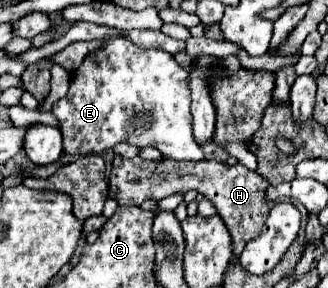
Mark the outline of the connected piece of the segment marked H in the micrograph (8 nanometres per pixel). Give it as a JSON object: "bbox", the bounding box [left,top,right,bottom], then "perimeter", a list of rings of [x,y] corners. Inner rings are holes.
{"bbox":[109,155,273,255],"perimeter":[[[115,155],[113,169],[109,175],[109,197],[117,201],[117,205],[141,205],[145,199],[165,199],[173,193],[185,193],[189,189],[197,189],[203,197],[211,199],[217,207],[221,219],[225,221],[231,237],[233,237],[233,251],[239,255],[247,241],[259,235],[261,225],[265,223],[273,201],[265,199],[265,191],[269,181],[249,171],[243,165],[227,167],[217,161],[173,161],[173,159],[159,159],[147,161],[141,157],[121,157]]]}

